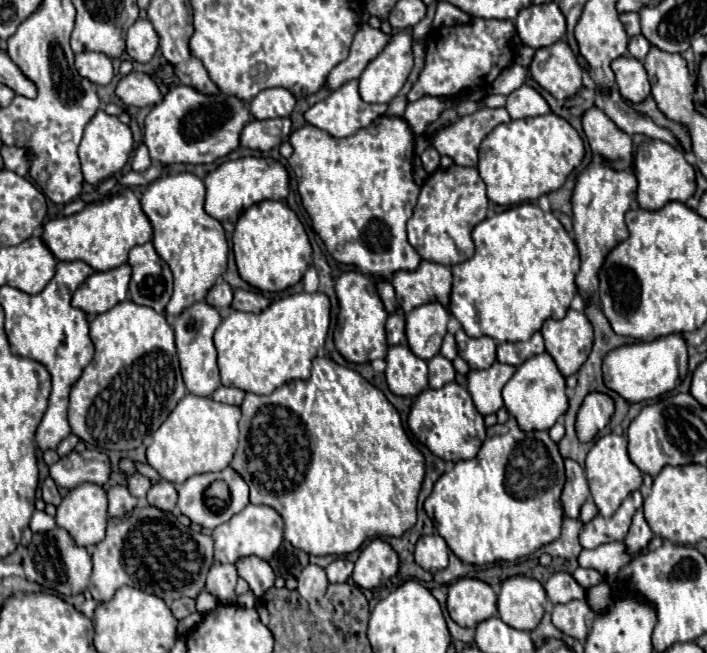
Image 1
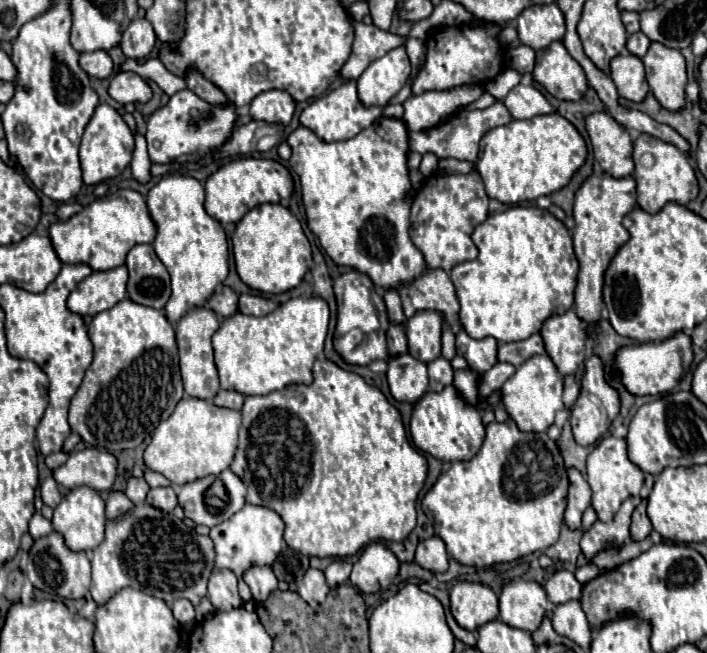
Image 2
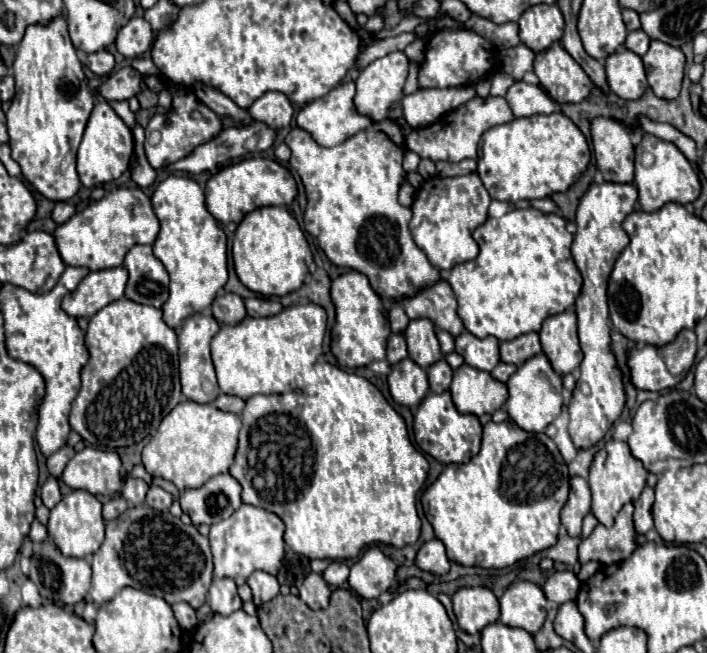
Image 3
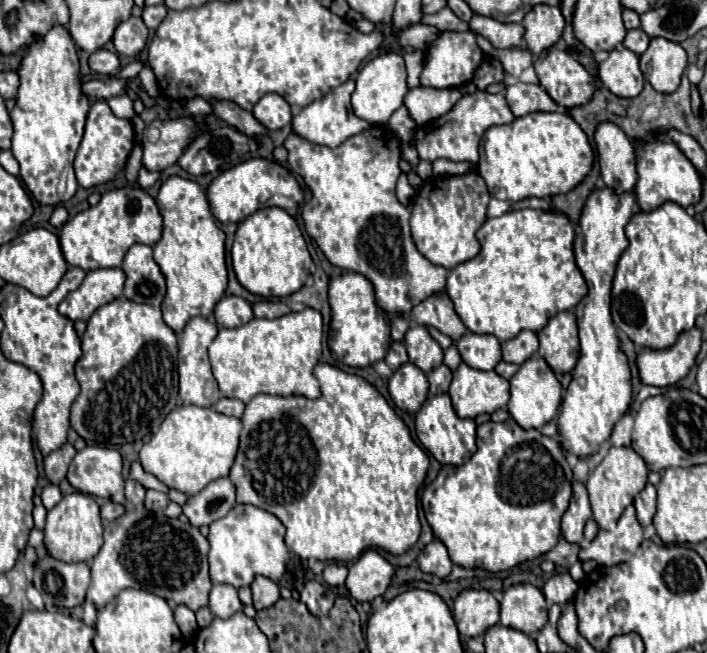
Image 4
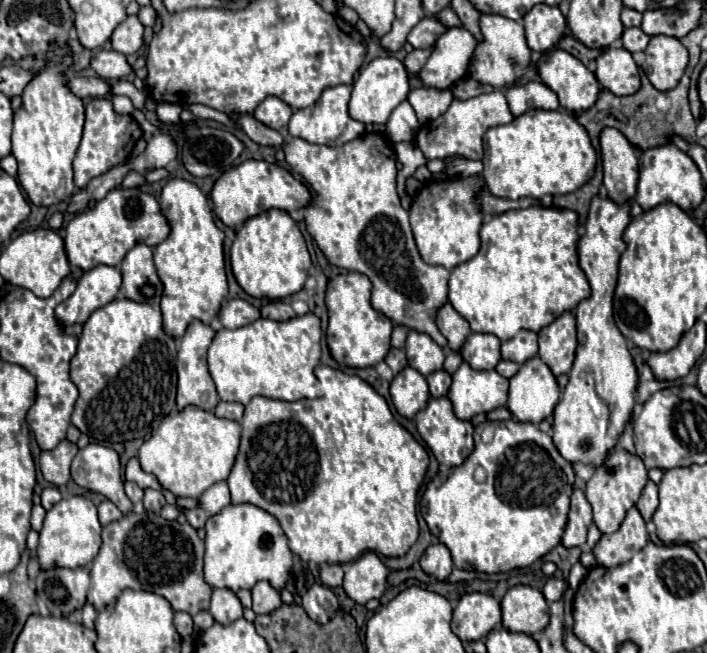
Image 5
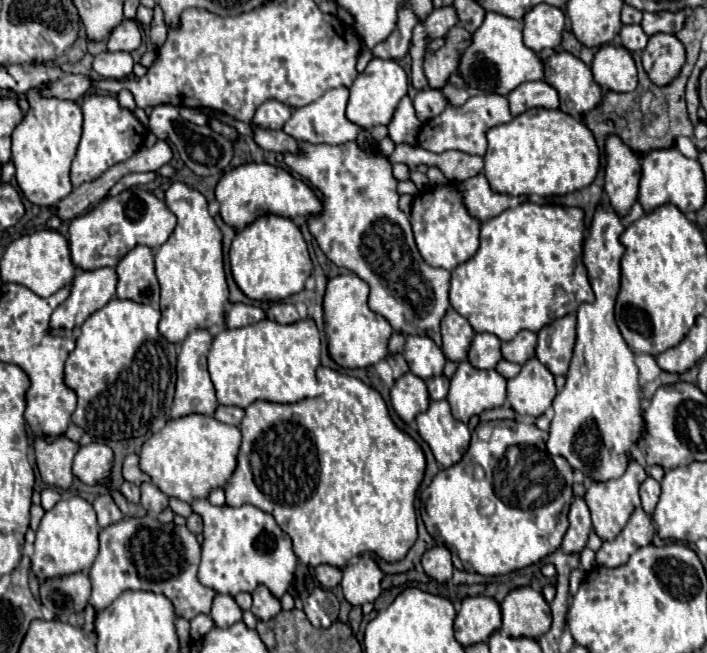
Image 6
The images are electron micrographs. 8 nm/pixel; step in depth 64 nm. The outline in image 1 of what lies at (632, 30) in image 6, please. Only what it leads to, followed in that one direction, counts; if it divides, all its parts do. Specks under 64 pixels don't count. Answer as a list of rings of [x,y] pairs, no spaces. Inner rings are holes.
[[[642,34],[630,38],[630,42],[628,42],[628,52],[630,52],[630,56],[634,56],[634,58],[640,60],[640,62],[644,62],[648,50],[650,50],[650,42],[648,42]]]

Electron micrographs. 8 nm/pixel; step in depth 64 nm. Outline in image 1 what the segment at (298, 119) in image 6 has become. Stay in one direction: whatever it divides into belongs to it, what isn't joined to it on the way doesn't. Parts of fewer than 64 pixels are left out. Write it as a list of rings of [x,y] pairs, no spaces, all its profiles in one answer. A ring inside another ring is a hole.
[[[358,80],[342,84],[324,100],[316,102],[306,114],[306,122],[336,136],[352,136],[386,112],[386,104],[368,104],[358,94]]]

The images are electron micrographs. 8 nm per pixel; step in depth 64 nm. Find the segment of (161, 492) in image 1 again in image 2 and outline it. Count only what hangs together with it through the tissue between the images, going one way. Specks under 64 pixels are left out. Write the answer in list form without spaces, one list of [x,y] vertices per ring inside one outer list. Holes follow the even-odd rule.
[[[166,486],[166,488],[152,488],[148,492],[148,504],[152,504],[154,508],[160,508],[162,512],[172,512],[176,508],[176,492],[172,486]]]

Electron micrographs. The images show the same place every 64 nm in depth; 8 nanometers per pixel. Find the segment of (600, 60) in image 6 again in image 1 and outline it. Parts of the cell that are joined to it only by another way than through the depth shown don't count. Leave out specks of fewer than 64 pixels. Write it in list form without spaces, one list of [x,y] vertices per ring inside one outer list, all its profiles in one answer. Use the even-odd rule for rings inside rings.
[[[630,56],[616,58],[612,62],[612,70],[616,74],[616,84],[628,102],[644,102],[650,96],[650,82],[646,68],[640,60],[632,60]]]

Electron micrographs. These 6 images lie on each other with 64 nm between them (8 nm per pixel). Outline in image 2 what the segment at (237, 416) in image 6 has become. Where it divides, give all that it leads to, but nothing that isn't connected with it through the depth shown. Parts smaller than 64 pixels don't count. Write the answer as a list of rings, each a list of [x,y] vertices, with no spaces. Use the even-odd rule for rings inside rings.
[[[218,390],[218,394],[212,400],[216,406],[224,406],[224,408],[232,408],[232,410],[240,410],[244,404],[244,396],[236,390]]]

